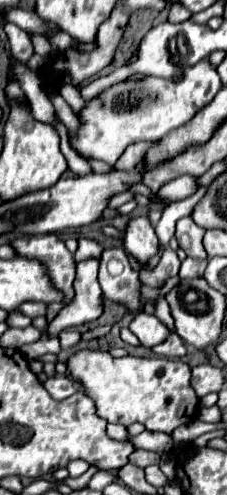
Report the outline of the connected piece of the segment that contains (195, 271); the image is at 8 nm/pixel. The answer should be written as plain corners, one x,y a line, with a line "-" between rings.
187,257
182,263
179,271
179,277
181,279
192,279
196,277
202,277
207,267
207,260
200,260
191,257

